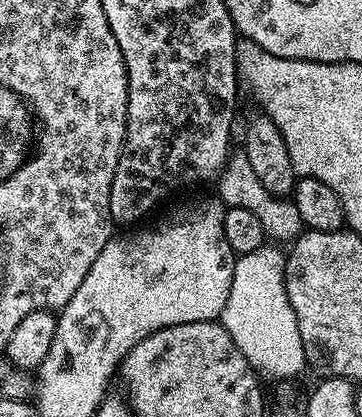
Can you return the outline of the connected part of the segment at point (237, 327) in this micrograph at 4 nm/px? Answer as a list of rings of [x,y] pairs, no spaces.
[[[272,244],[240,255],[233,263],[231,292],[227,292],[227,304],[219,319],[227,336],[235,340],[235,348],[243,352],[254,371],[261,376],[281,378],[277,380],[293,380],[289,378],[307,370],[299,320],[295,320],[295,308],[291,308],[291,300],[287,300],[286,257],[284,249]]]

